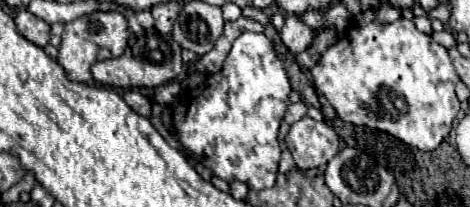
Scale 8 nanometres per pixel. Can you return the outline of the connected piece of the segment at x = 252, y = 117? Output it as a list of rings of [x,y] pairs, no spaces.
[[[242,33],[234,45],[230,55],[224,61],[224,67],[210,77],[218,77],[218,81],[210,81],[198,89],[194,89],[194,97],[188,99],[188,105],[176,105],[174,109],[174,135],[184,145],[186,155],[196,163],[208,167],[216,177],[224,181],[242,181],[250,189],[266,189],[276,183],[278,161],[280,161],[280,143],[278,131],[282,117],[290,105],[290,81],[278,59],[272,41],[264,33]]]

